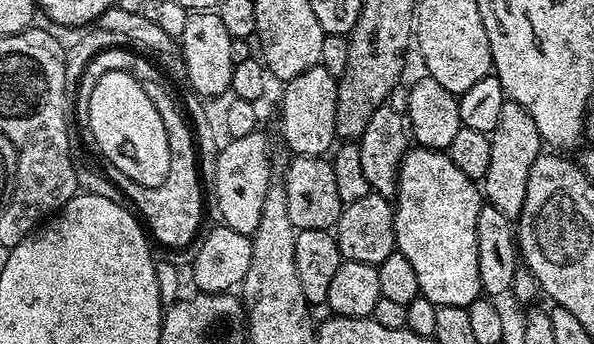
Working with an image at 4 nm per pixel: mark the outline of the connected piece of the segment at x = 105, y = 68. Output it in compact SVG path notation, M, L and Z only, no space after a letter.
M114 46L95 54L95 58L91 58L91 62L85 67L80 80L77 81L75 112L76 115L78 112L81 118L88 117L89 95L95 82L99 78L103 78L103 74L130 72L137 80L144 82L145 93L153 99L154 106L161 110L163 130L167 130L167 146L171 146L171 170L167 170L167 178L163 182L163 186L155 186L154 188L139 186L135 182L131 182L131 178L127 178L127 174L122 172L110 171L108 178L135 209L136 215L143 221L148 235L156 243L158 240L161 244L170 244L171 247L177 248L180 244L191 243L190 245L192 245L194 243L193 235L196 234L197 227L201 224L203 181L197 154L197 141L190 121L188 119L185 121L185 116L177 109L172 94L163 85L153 81L157 76L157 68L148 59L152 60L148 55L129 46Z

